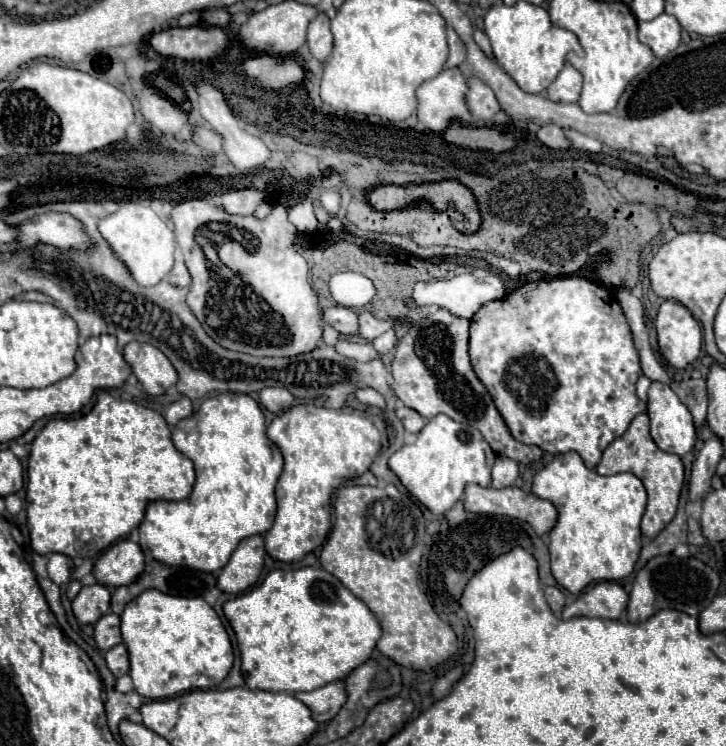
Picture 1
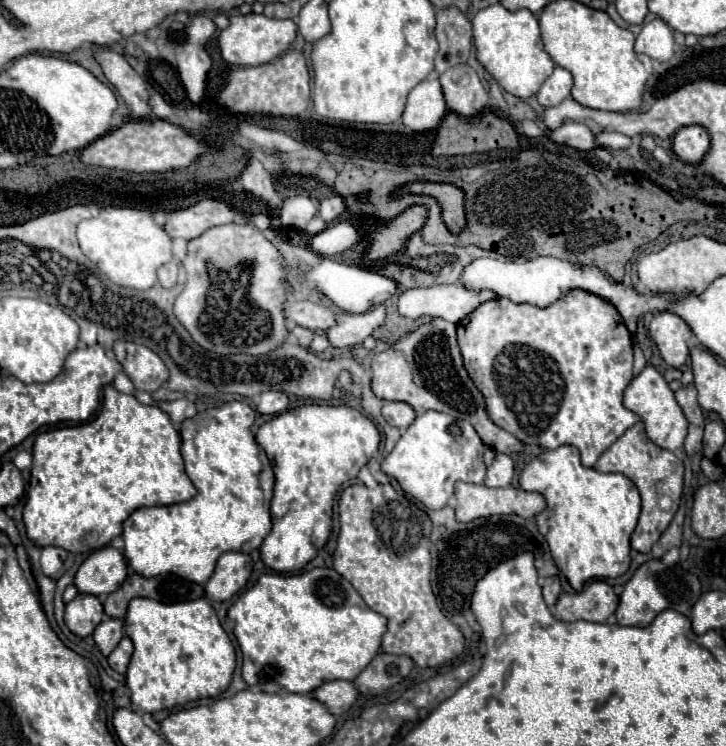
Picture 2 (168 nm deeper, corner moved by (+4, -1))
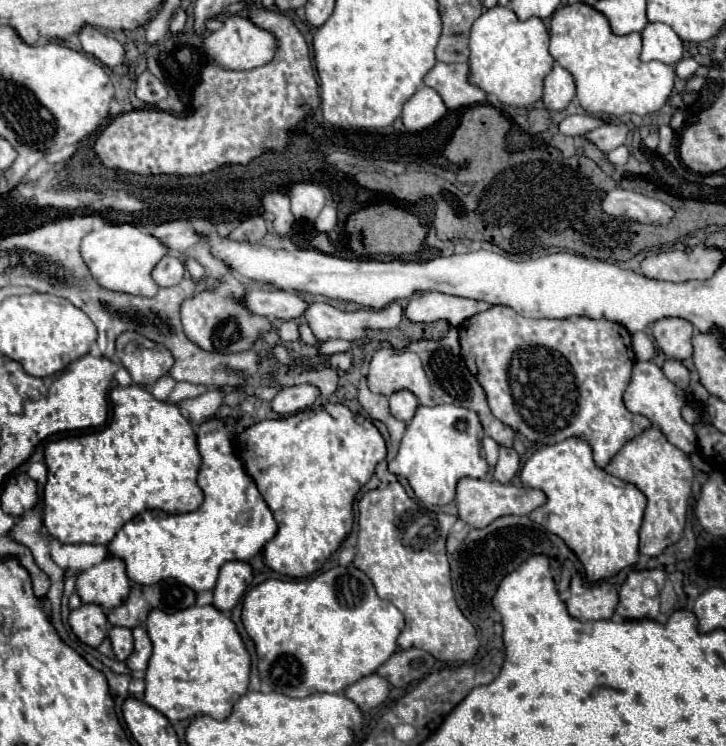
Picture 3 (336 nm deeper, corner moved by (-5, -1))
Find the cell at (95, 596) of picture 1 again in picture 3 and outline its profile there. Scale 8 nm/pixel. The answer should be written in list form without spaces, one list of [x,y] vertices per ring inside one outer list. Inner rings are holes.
[[[82,605],[80,609],[74,609],[70,613],[68,623],[82,643],[86,643],[90,647],[98,647],[106,635],[108,619],[106,619],[102,607]]]

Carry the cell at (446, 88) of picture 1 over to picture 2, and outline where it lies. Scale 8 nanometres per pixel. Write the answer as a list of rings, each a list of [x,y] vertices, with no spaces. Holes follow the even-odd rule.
[[[437,77],[421,81],[407,97],[407,107],[402,115],[405,128],[411,132],[435,129],[447,113],[447,103]]]

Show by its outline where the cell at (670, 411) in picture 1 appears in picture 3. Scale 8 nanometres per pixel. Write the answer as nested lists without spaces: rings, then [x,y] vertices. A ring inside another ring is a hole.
[[[636,361],[634,363],[630,383],[624,391],[626,409],[630,413],[648,417],[656,427],[660,427],[660,431],[666,435],[666,439],[672,445],[676,445],[678,449],[682,449],[684,453],[694,453],[698,449],[694,429],[680,415],[680,409],[684,407],[684,403],[686,403],[686,393],[682,389],[678,389],[672,381],[668,381],[656,363],[652,363],[652,361]]]

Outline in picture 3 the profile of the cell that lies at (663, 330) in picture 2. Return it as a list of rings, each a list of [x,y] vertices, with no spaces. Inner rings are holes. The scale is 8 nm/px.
[[[658,319],[652,325],[652,335],[658,347],[670,359],[684,361],[692,357],[692,335],[694,325],[686,319]]]

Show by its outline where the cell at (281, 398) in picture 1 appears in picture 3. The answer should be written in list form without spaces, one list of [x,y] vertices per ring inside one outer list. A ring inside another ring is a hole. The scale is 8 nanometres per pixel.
[[[294,385],[294,387],[284,387],[282,391],[278,391],[278,395],[272,401],[272,409],[278,415],[294,415],[298,411],[304,411],[306,407],[310,407],[316,399],[320,397],[318,387],[314,385]]]

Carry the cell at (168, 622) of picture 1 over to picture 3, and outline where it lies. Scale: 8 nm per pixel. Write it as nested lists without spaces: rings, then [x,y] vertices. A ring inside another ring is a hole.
[[[194,605],[174,615],[150,611],[146,631],[154,651],[146,669],[144,701],[162,711],[172,723],[196,715],[224,721],[232,713],[234,703],[248,691],[250,681],[250,653],[232,619],[214,605]]]

